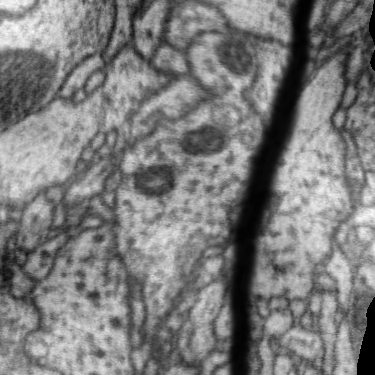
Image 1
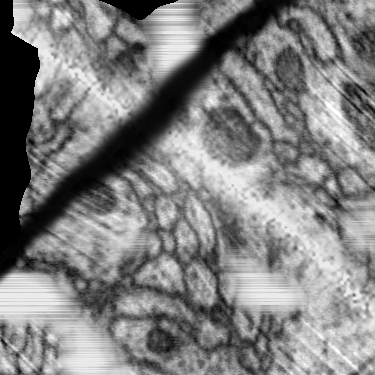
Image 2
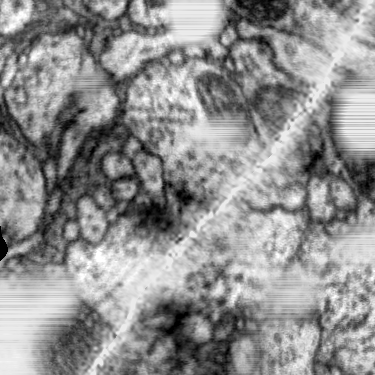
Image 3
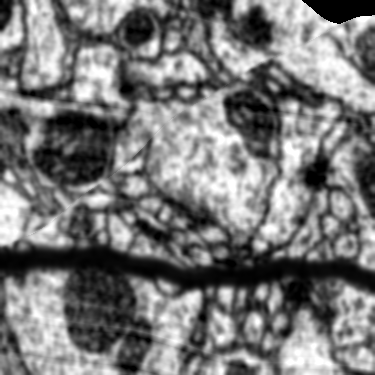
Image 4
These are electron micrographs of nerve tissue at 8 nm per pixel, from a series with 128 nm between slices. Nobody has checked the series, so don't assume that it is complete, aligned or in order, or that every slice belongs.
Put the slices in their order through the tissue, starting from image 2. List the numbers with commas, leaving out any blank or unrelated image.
2, 1, 4, 3

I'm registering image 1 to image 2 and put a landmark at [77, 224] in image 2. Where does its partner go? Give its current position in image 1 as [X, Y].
[268, 262]

